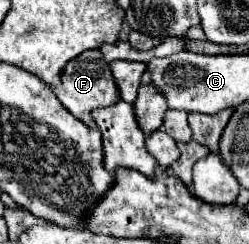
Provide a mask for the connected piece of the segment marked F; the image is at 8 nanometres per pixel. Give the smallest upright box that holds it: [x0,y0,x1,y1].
[50,49,120,127]

